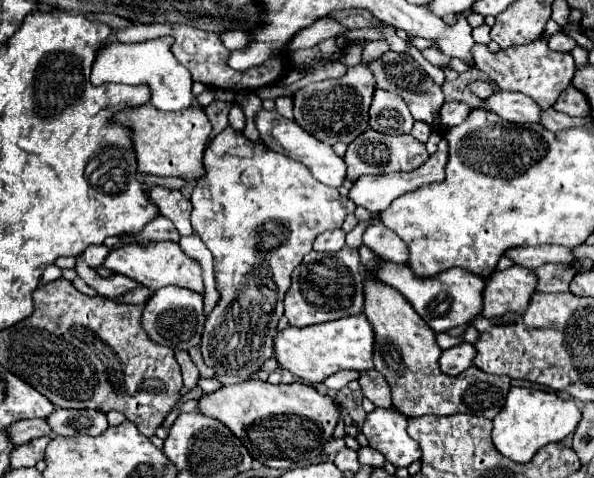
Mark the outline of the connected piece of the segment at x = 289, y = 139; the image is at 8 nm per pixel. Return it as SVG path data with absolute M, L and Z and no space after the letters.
M260 109L256 115L254 115L254 123L256 123L256 129L260 133L260 139L264 141L264 145L276 153L282 153L282 155L288 155L300 163L304 163L312 175L328 185L328 187L340 187L344 183L344 177L346 177L346 163L342 157L338 157L334 153L334 149L328 145L328 143L320 143L316 137L312 137L308 131L304 131L300 125L296 125L292 119L286 119L282 117L276 109L272 111L266 111L266 109Z

